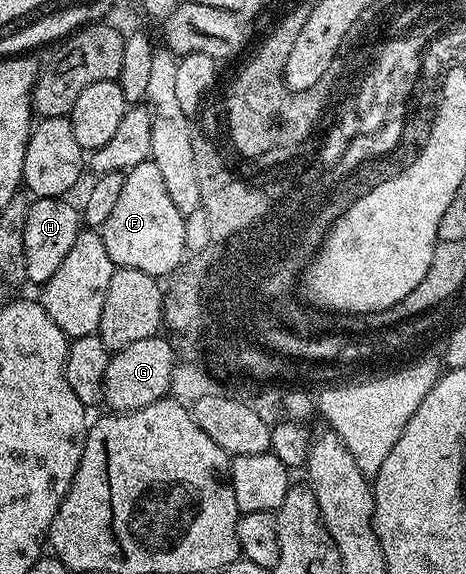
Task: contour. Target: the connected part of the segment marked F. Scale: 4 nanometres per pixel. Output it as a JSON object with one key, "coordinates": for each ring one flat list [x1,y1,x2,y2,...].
{"coordinates":[[151,159,143,160,138,166,128,169,122,194,110,218,106,218,102,229,104,245,110,254,113,265,122,268,140,269,146,257,150,256,152,247,172,240,174,228,184,228,185,216,174,206,166,191,166,182,162,182,162,173]]}

